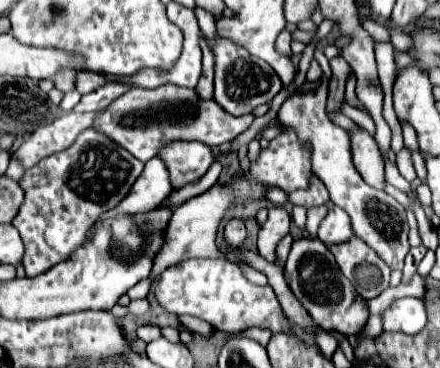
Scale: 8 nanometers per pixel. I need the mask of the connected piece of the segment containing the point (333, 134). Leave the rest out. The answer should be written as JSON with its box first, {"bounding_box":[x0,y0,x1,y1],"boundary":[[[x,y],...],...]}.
{"bounding_box":[279,92,409,268],"boundary":[[[295,92],[291,98],[283,102],[279,108],[279,120],[283,124],[291,124],[301,140],[307,140],[313,148],[311,152],[311,164],[313,164],[313,174],[319,176],[319,180],[327,186],[331,202],[339,208],[343,208],[351,216],[353,232],[359,236],[363,242],[367,242],[375,252],[389,264],[389,268],[403,268],[403,258],[409,252],[409,242],[407,242],[407,220],[405,220],[405,208],[393,200],[387,192],[375,190],[369,184],[363,182],[359,172],[353,166],[351,158],[351,134],[325,114],[325,102],[327,102],[327,92]]]}

